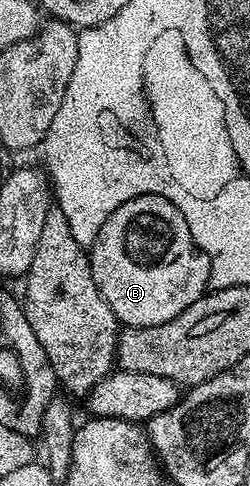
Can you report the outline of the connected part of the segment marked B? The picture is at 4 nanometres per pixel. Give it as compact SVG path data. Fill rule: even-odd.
M140 195L136 199L116 207L116 211L108 213L106 222L98 228L96 239L93 245L89 246L88 252L92 267L92 279L96 279L96 287L100 291L100 295L104 295L104 299L108 303L108 307L112 307L116 319L123 326L132 329L156 327L160 323L168 323L168 319L176 319L176 315L180 315L180 311L184 311L184 307L192 307L192 303L196 303L196 299L203 297L210 289L210 260L208 255L192 239L192 231L188 231L188 223L184 223L184 215L180 215L180 211L176 211L176 207L172 207L172 203L168 203L168 199L164 199L160 195Z

